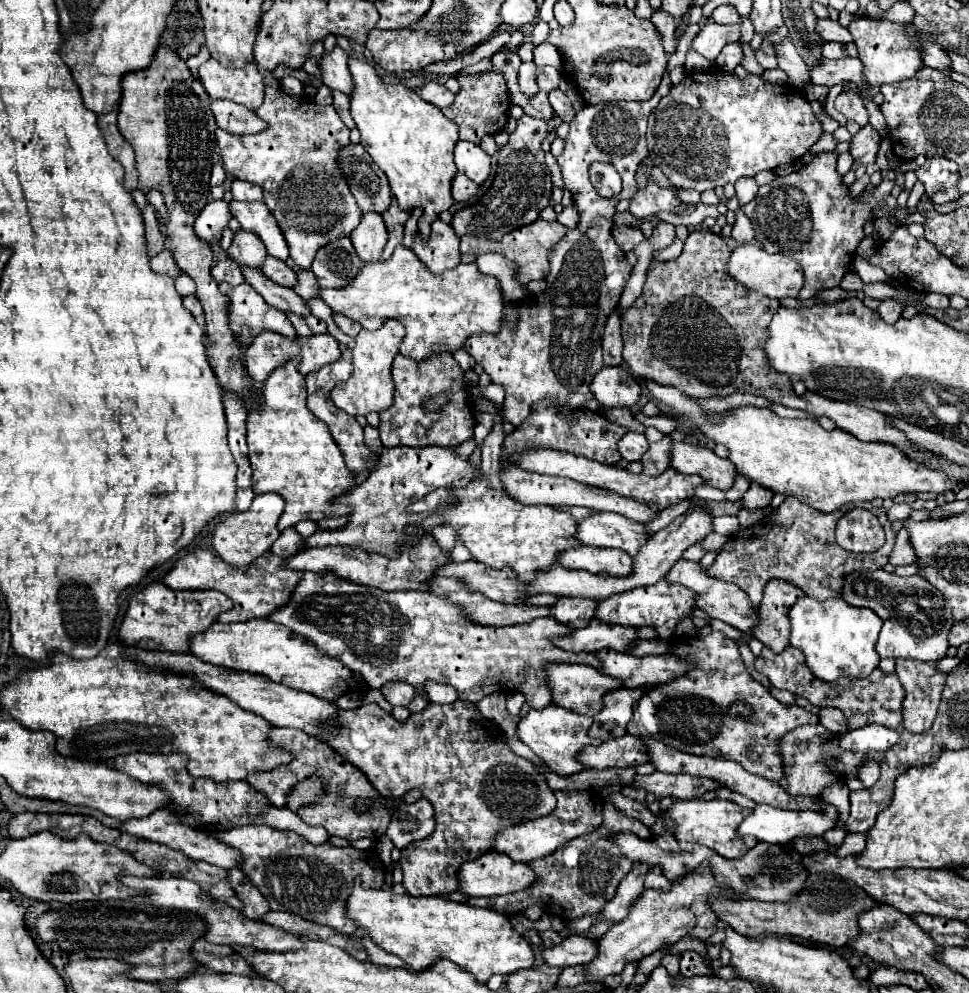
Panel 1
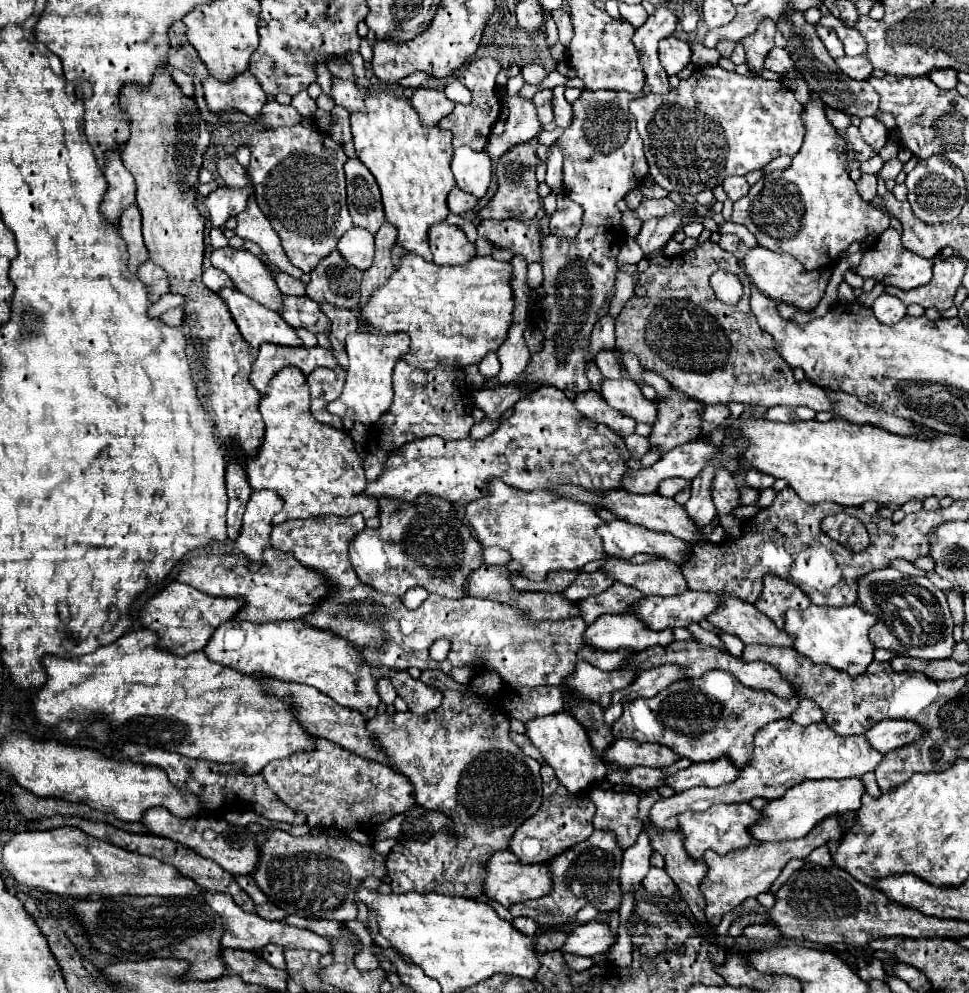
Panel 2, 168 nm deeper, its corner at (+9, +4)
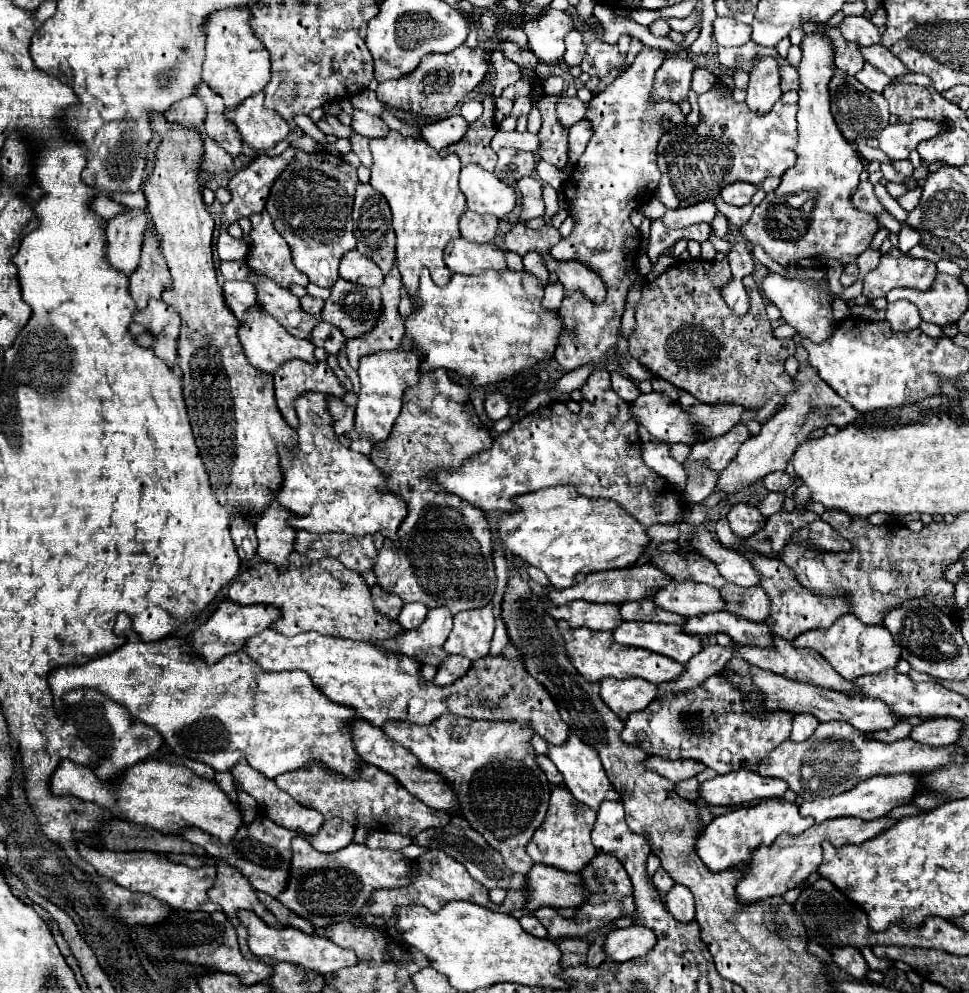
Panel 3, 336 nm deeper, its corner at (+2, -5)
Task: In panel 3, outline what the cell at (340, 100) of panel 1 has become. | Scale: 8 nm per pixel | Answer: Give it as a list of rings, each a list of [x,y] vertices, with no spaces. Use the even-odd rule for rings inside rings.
[[[352,133],[350,135],[350,145],[352,145],[352,151],[360,157],[362,165],[364,167],[372,167],[372,157],[370,157],[370,149],[368,149],[368,137],[360,135],[360,133]]]

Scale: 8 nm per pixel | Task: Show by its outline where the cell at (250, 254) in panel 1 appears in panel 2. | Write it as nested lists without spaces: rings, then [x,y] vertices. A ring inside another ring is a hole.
[[[227,246],[221,250],[213,250],[211,264],[223,270],[235,282],[237,290],[261,302],[263,306],[273,308],[273,312],[281,312],[283,294],[281,290],[277,290],[271,272],[259,260],[259,256],[247,250],[235,250]]]

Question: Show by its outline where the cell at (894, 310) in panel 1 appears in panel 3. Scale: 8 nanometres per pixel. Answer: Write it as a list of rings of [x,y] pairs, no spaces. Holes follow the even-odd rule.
[[[894,301],[894,303],[888,303],[886,321],[890,323],[892,331],[908,331],[908,329],[916,329],[922,319],[914,303]]]

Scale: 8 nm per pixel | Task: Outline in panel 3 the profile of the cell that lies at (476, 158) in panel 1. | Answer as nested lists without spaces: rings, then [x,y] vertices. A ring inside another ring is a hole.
[[[476,163],[462,167],[460,189],[466,195],[468,209],[476,213],[490,213],[500,219],[516,205],[514,189]]]

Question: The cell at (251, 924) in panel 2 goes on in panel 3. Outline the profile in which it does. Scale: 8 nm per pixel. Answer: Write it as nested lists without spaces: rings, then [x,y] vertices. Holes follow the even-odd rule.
[[[238,911],[238,921],[242,923],[242,927],[248,931],[248,947],[254,955],[258,957],[274,957],[276,961],[288,961],[288,963],[296,963],[302,965],[310,971],[318,971],[318,973],[336,973],[342,967],[354,965],[356,963],[356,953],[350,949],[342,949],[336,947],[330,939],[318,937],[318,935],[306,935],[298,929],[292,927],[270,927],[266,925],[260,917],[256,917],[252,911]]]

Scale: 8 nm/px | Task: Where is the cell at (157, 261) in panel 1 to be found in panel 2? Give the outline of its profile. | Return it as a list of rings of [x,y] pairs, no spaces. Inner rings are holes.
[[[145,262],[137,276],[141,278],[141,282],[145,284],[145,288],[149,288],[149,300],[151,302],[157,302],[163,294],[169,292],[169,284],[167,284],[167,278],[165,278],[165,270],[161,270],[159,266],[155,266],[153,262]]]

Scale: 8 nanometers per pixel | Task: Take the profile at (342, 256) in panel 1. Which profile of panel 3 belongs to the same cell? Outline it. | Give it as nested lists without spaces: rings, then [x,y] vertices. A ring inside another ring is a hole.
[[[340,277],[326,299],[320,317],[336,325],[350,339],[372,329],[372,323],[376,323],[376,311],[380,311],[378,289],[356,285]]]

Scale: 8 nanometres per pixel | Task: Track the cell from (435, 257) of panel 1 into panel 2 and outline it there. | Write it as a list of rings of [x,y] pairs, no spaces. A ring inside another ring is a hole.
[[[441,222],[431,228],[429,244],[431,244],[433,260],[439,266],[465,264],[465,262],[469,262],[469,258],[473,258],[477,254],[475,244],[471,244],[467,240],[465,232],[447,222]]]

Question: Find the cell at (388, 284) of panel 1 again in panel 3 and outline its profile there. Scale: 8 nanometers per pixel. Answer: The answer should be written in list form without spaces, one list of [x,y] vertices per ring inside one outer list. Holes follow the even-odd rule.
[[[422,269],[414,313],[404,319],[406,335],[412,339],[412,349],[424,355],[426,369],[444,367],[468,377],[478,387],[496,385],[522,369],[530,369],[536,363],[546,363],[554,355],[558,335],[562,331],[562,321],[556,311],[548,311],[540,305],[542,295],[542,285],[526,271],[504,269],[482,271],[478,275],[454,273],[452,279],[440,287],[432,281],[428,269]]]

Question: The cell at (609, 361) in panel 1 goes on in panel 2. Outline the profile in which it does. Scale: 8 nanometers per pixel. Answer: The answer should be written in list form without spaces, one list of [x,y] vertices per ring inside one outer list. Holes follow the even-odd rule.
[[[613,350],[599,352],[597,358],[595,358],[595,364],[599,366],[599,370],[601,370],[601,374],[603,374],[605,378],[615,378],[615,380],[617,380],[617,378],[623,376],[623,374],[621,374],[619,360],[617,360],[617,356],[615,356]]]

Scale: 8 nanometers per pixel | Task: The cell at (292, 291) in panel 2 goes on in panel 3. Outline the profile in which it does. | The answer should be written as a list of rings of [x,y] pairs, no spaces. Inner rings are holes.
[[[304,295],[304,297],[300,299],[300,307],[302,307],[306,313],[314,315],[314,317],[320,315],[320,307],[322,307],[322,305],[324,305],[322,299],[316,299],[316,297],[310,297],[310,295]]]

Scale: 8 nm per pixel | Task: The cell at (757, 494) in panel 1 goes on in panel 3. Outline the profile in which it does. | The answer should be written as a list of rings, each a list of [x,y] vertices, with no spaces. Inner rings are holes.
[[[776,471],[776,473],[764,477],[764,487],[768,491],[784,491],[790,485],[792,485],[792,481],[790,481],[790,477],[784,471]]]

